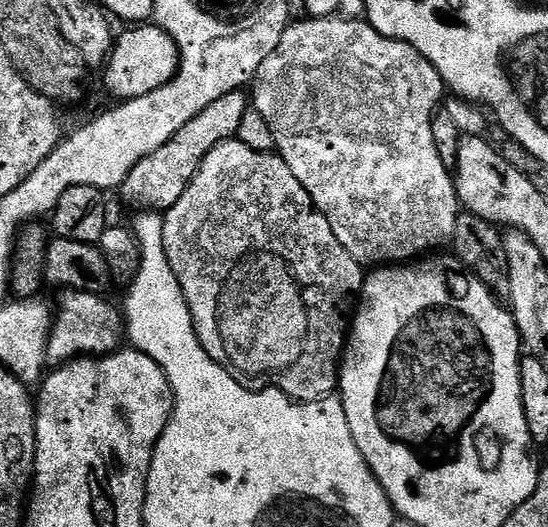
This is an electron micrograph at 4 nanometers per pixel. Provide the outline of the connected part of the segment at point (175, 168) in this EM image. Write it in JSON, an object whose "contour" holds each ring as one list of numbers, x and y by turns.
{"contour":[[244,90,230,92,222,96,222,100,214,100,210,108,202,108,202,112,198,112,190,124,178,128,178,132,174,132,174,136,158,148,158,152,150,152,150,156,134,164,122,187,125,200,132,206,140,206,136,208,144,212,167,212,171,206,178,204,178,200,182,200,182,192,186,192,190,180,194,180,209,152,220,142,236,138,238,124,242,124,242,116,246,116,249,108,250,98]]}

